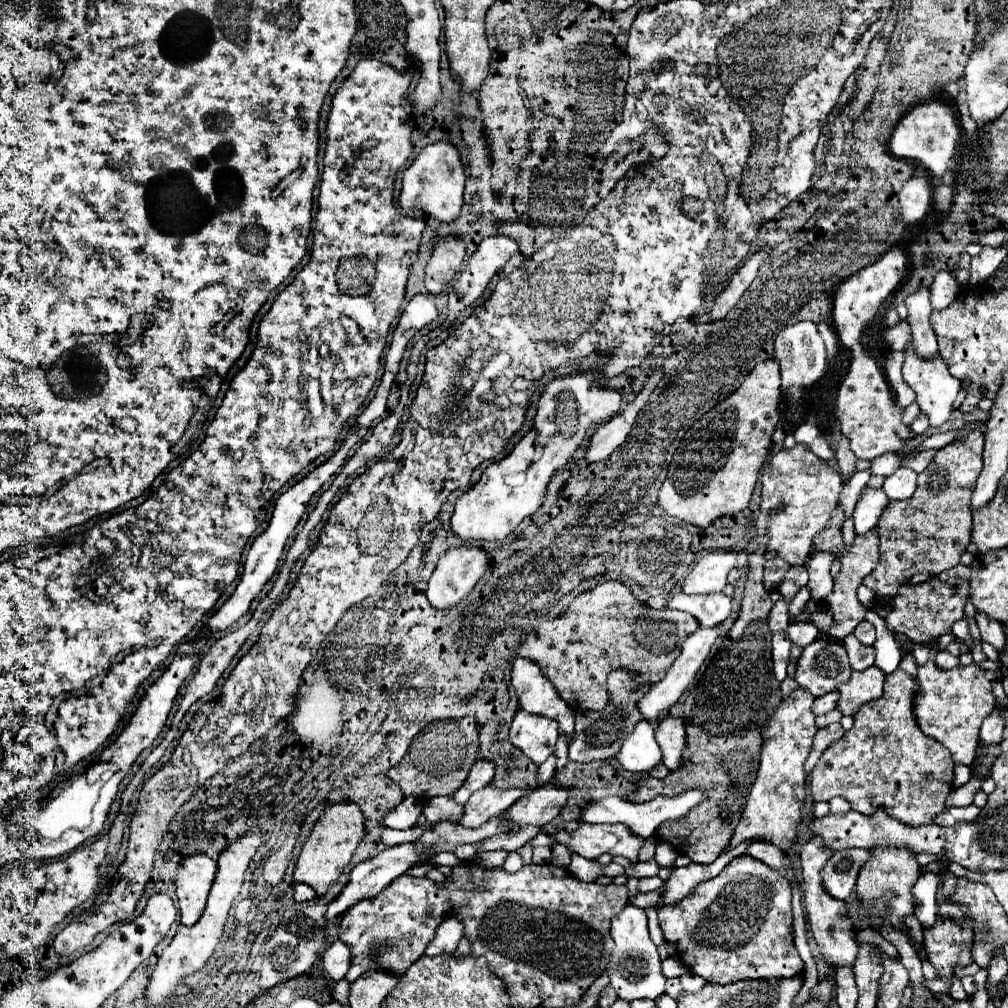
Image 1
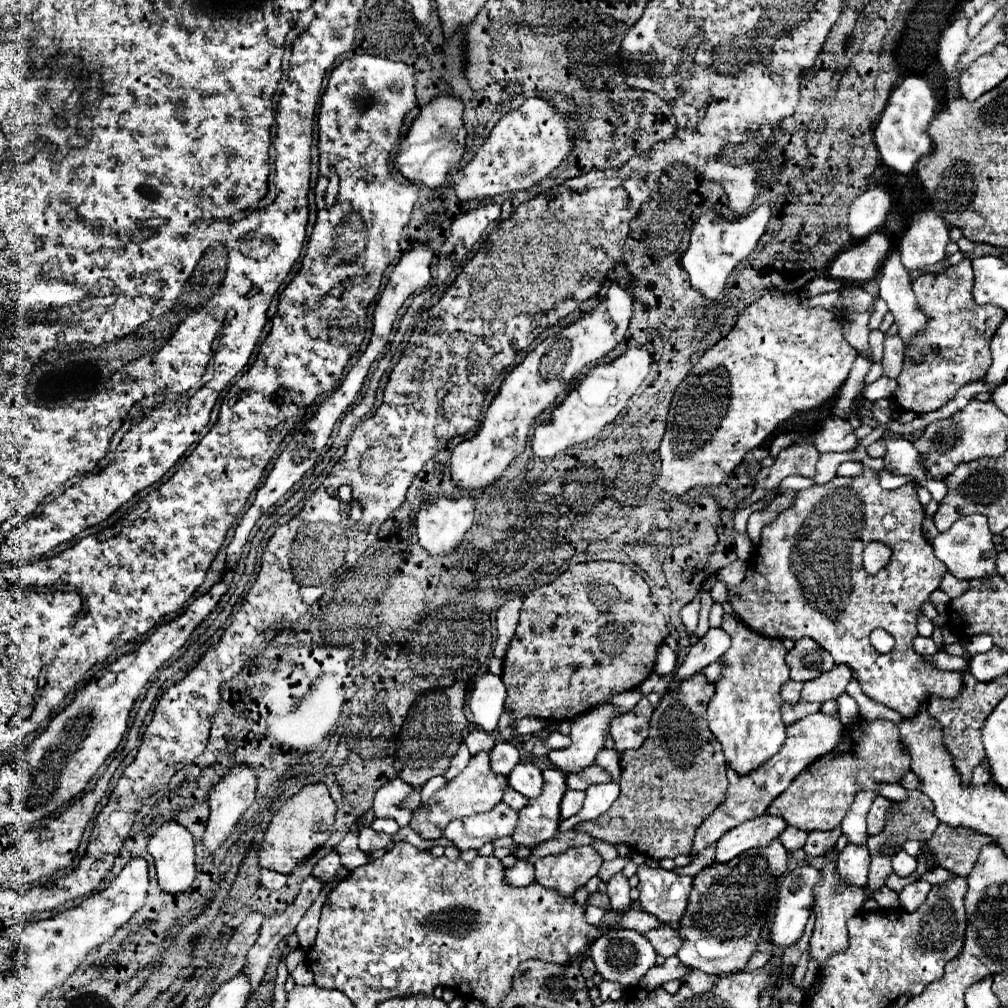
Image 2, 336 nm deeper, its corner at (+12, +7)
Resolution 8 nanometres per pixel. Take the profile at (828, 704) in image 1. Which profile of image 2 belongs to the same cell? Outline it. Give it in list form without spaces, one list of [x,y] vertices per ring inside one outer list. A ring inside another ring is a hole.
[[[788,680],[782,688],[782,700],[784,702],[790,702],[790,704],[796,704],[800,702],[800,692],[802,692],[802,682],[794,682],[794,680]]]

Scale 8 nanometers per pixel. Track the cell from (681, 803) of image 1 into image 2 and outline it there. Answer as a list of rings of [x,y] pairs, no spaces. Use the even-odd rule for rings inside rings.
[[[518,764],[512,772],[512,776],[508,776],[510,786],[520,792],[526,798],[536,798],[542,794],[544,788],[544,778],[540,768],[536,768],[534,764]]]

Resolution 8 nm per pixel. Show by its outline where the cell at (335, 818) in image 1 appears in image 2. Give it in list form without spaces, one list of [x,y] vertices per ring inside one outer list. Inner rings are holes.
[[[324,784],[304,786],[298,794],[288,798],[286,804],[272,818],[264,834],[264,844],[260,850],[260,866],[266,870],[276,870],[280,874],[292,874],[292,870],[302,860],[312,856],[330,838],[334,828],[334,814],[336,804],[330,798],[330,792]]]

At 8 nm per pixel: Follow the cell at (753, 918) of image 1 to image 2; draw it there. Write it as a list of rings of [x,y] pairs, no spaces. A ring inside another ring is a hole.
[[[780,840],[768,848],[740,854],[726,864],[714,864],[694,876],[686,912],[678,922],[682,940],[678,960],[706,974],[730,974],[748,966],[756,954],[760,932],[766,926],[778,892],[778,876],[786,872],[788,854]]]

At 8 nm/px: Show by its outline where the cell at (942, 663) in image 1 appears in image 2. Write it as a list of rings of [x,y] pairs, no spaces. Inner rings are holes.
[[[918,636],[918,638],[914,640],[914,650],[916,650],[918,654],[922,654],[922,656],[932,656],[932,654],[938,652],[938,646],[934,644],[932,638],[922,638],[922,636]]]

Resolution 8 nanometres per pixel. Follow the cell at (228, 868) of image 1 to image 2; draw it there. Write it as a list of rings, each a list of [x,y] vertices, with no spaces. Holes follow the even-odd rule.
[[[236,766],[230,770],[224,780],[220,780],[212,792],[210,792],[210,818],[206,824],[206,832],[202,836],[202,850],[204,852],[216,852],[224,844],[224,840],[230,836],[230,832],[236,828],[238,820],[244,816],[244,812],[252,806],[254,802],[254,792],[256,792],[256,774],[248,766]]]

